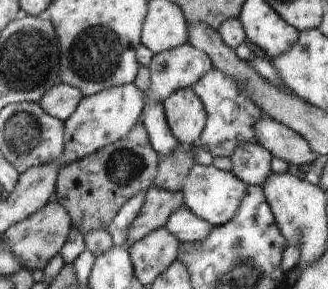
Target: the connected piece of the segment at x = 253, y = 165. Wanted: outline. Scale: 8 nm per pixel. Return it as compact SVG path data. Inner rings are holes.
M246 140L233 155L232 170L245 184L262 186L264 181L271 175L271 154L258 142Z

